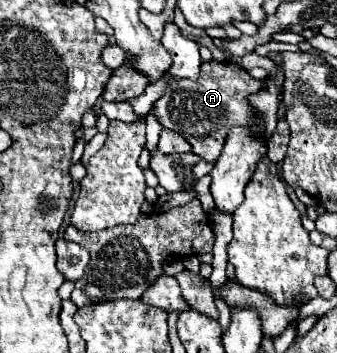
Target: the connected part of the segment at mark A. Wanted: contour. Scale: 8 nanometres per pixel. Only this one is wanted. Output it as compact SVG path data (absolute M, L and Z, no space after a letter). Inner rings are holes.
M209 61L201 65L201 75L195 81L167 79L167 89L153 103L151 113L165 129L183 135L201 159L217 161L229 129L233 125L247 125L251 121L245 97L259 87L263 87L263 81L253 79L235 61Z

